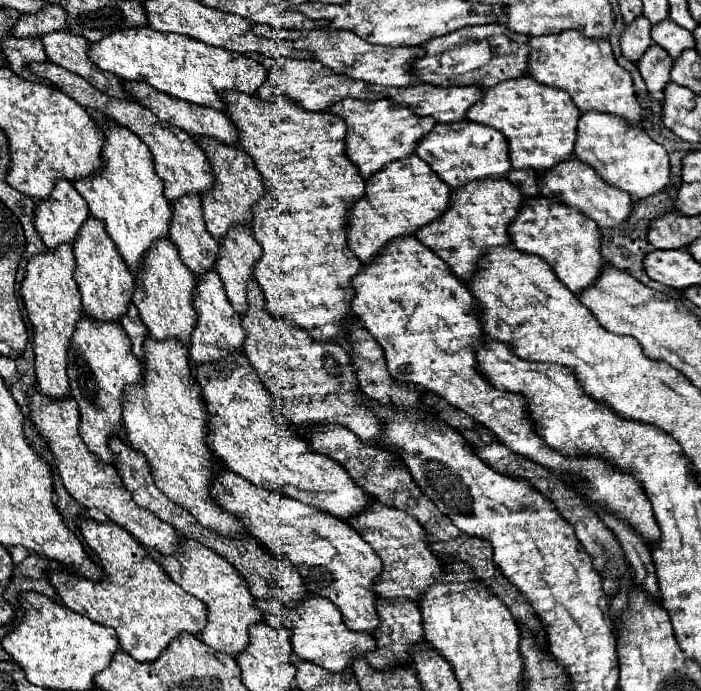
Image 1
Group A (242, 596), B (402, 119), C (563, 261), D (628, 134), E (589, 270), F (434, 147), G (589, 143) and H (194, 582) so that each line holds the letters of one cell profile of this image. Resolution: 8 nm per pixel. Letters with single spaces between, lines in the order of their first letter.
A H
B
C E
D G
F

